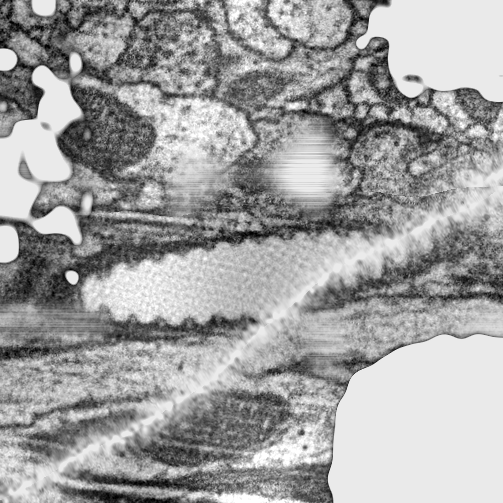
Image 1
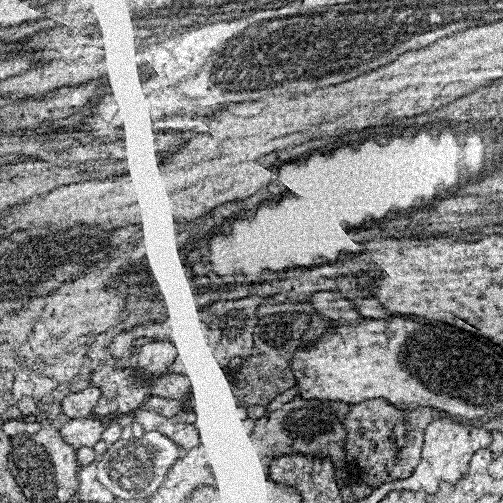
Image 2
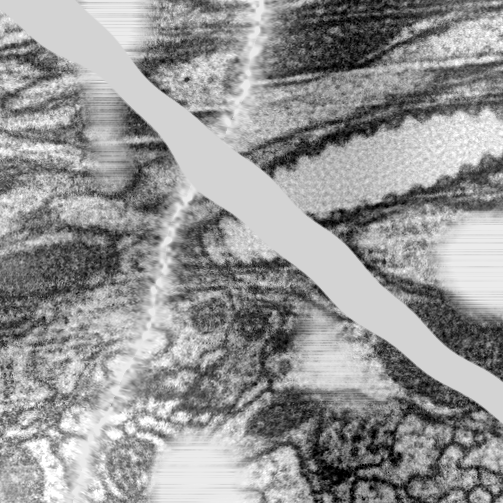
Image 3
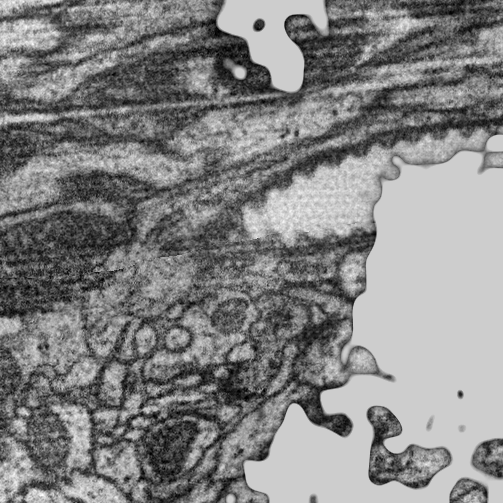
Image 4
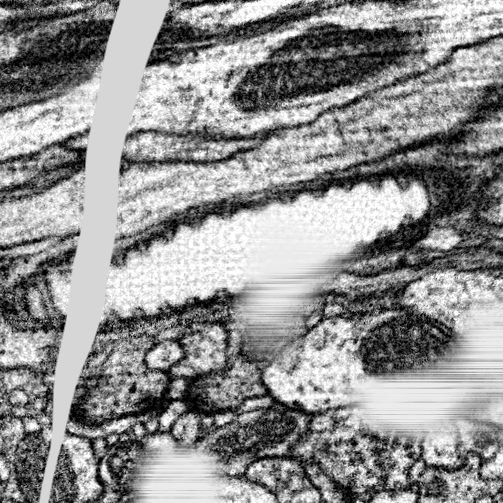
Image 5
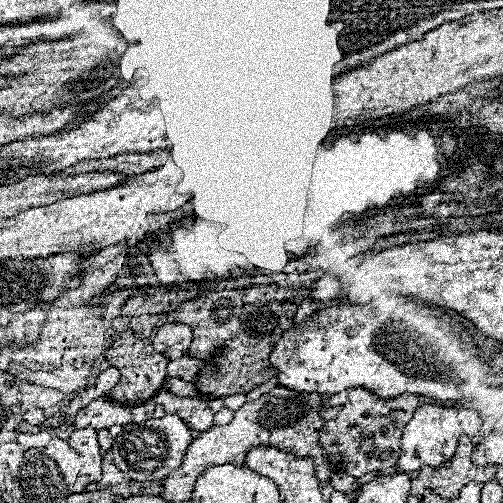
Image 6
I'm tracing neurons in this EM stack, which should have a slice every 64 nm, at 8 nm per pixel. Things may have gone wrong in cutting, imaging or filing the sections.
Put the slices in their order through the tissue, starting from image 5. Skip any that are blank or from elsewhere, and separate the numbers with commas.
5, 1, 6, 2, 3, 4

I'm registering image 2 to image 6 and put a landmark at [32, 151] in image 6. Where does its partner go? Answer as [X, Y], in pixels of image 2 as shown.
[29, 141]

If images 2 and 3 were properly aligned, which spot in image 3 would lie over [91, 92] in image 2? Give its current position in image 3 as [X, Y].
[76, 109]

